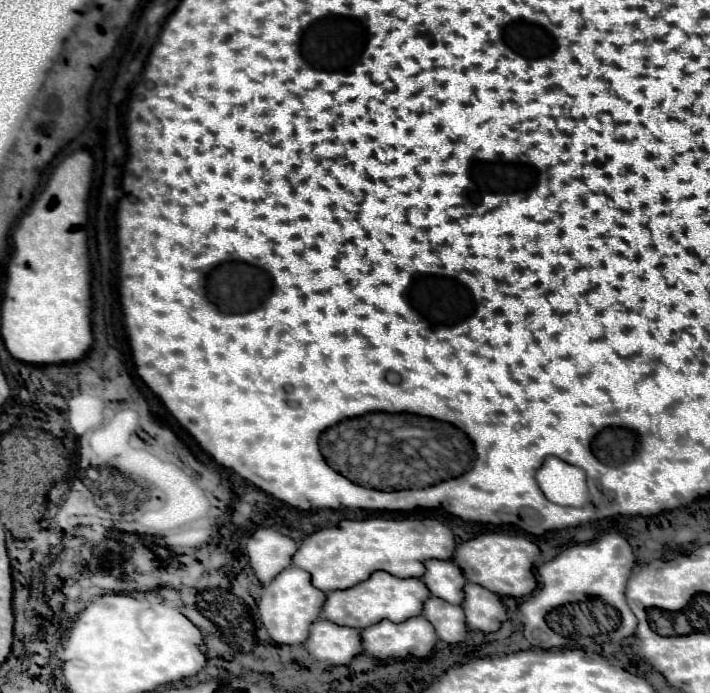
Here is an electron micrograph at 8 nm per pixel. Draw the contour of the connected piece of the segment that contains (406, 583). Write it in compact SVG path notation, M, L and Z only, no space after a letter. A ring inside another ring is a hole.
M385 571L373 573L367 581L343 589L343 591L331 591L327 593L327 599L321 607L321 617L343 625L343 627L353 627L353 629L365 629L373 623L379 623L381 619L389 619L393 623L403 623L405 619L411 619L413 615L421 615L423 601L429 597L427 587L421 583L421 579L399 579L393 577Z

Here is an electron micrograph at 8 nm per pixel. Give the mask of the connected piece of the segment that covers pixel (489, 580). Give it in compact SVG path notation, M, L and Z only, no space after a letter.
M487 533L461 543L453 553L453 563L457 563L467 581L493 591L495 595L525 597L535 589L535 577L531 573L531 567L537 553L539 547L521 535Z

